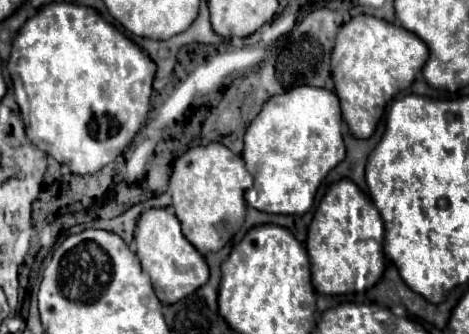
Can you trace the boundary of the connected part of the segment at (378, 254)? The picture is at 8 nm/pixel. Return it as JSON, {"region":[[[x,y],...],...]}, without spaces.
{"region":[[[351,179],[337,181],[321,199],[305,245],[311,259],[313,287],[323,295],[363,293],[379,282],[386,269],[383,219],[373,201]]]}

